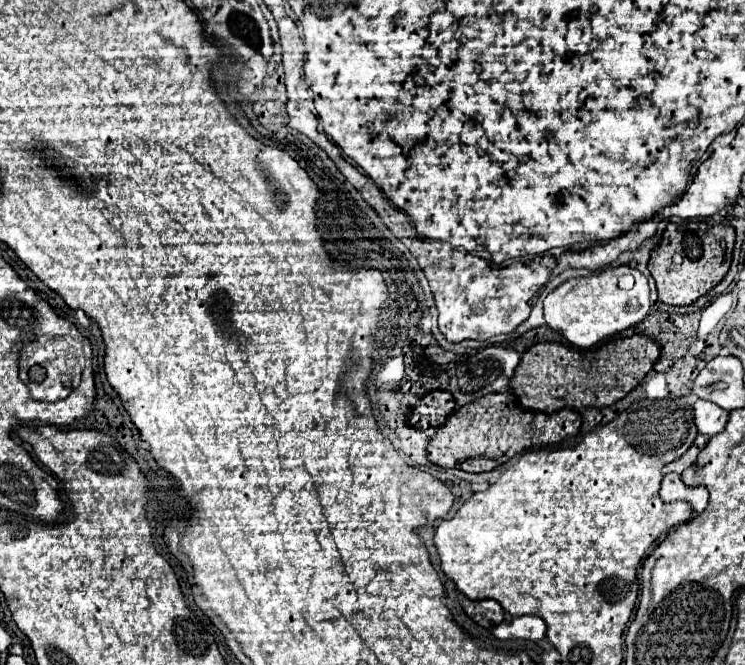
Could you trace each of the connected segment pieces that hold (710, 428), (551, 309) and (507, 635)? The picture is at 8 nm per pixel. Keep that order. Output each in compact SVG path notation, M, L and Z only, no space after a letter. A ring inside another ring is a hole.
M703 399L695 403L695 423L697 423L699 433L713 437L725 429L727 421L729 421L729 413L721 409L719 405L703 401Z
M629 265L605 269L601 273L579 277L563 283L545 297L545 321L553 331L559 331L571 345L589 349L607 337L641 323L649 313L649 285L647 277ZM621 275L633 275L635 285L631 289L619 289Z
M507 615L499 625L491 629L491 633L497 639L529 639L529 641L543 639L545 631L547 625L537 615L521 615L521 617Z

